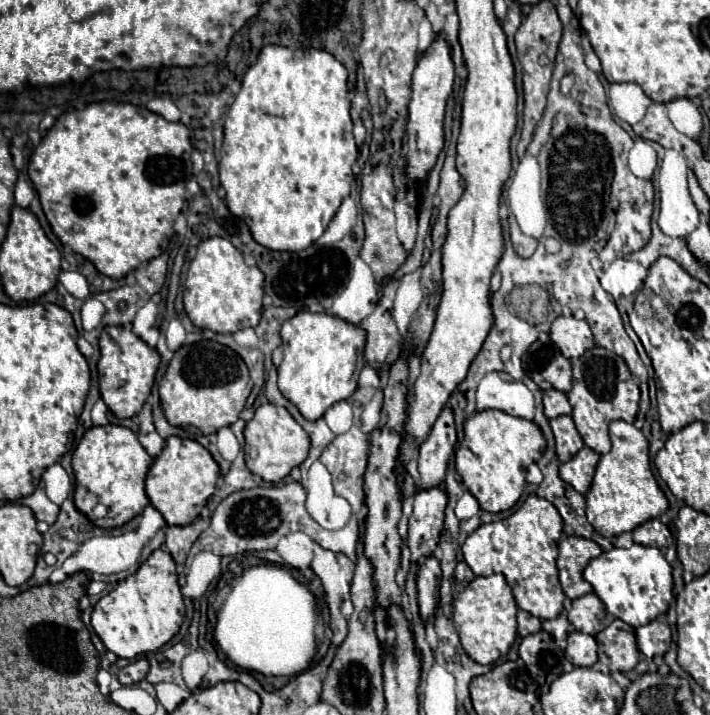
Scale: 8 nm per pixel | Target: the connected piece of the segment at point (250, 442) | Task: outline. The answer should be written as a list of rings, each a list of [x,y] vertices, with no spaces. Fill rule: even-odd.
[[[265,403],[255,411],[255,417],[245,425],[245,463],[253,475],[259,475],[263,481],[279,483],[285,479],[293,467],[301,465],[309,453],[309,435],[303,427],[291,417],[285,407]]]

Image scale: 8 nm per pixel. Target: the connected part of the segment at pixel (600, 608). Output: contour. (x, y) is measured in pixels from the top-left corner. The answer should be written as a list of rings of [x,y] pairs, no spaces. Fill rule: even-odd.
[[[595,593],[583,595],[579,599],[571,601],[569,609],[569,621],[573,627],[581,633],[597,635],[601,629],[605,629],[615,617],[605,609],[601,599]]]

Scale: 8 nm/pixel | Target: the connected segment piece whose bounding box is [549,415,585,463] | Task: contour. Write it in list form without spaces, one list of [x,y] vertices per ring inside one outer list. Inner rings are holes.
[[[569,415],[563,417],[555,417],[549,421],[553,435],[555,435],[555,445],[557,445],[557,457],[561,463],[569,461],[577,451],[583,449],[583,439],[579,435],[579,431],[575,429],[575,423]]]

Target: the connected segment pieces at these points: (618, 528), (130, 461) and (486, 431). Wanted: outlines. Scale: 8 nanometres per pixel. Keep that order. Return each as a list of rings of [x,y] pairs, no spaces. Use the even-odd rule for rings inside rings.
[[[613,421],[609,425],[609,433],[613,447],[609,453],[601,455],[597,463],[597,471],[587,493],[587,519],[603,537],[617,537],[665,513],[667,497],[651,473],[649,441],[645,435],[625,421]]]
[[[103,425],[91,427],[85,431],[83,439],[79,441],[71,467],[75,473],[75,507],[85,513],[97,527],[119,527],[139,515],[149,499],[145,495],[145,475],[153,459],[141,447],[137,435],[121,425]],[[103,503],[109,507],[115,517],[95,517],[93,509]]]
[[[495,409],[477,411],[465,423],[465,437],[455,453],[455,467],[469,493],[489,513],[509,511],[525,489],[525,473],[541,457],[547,441],[541,429],[527,419],[513,417]]]

